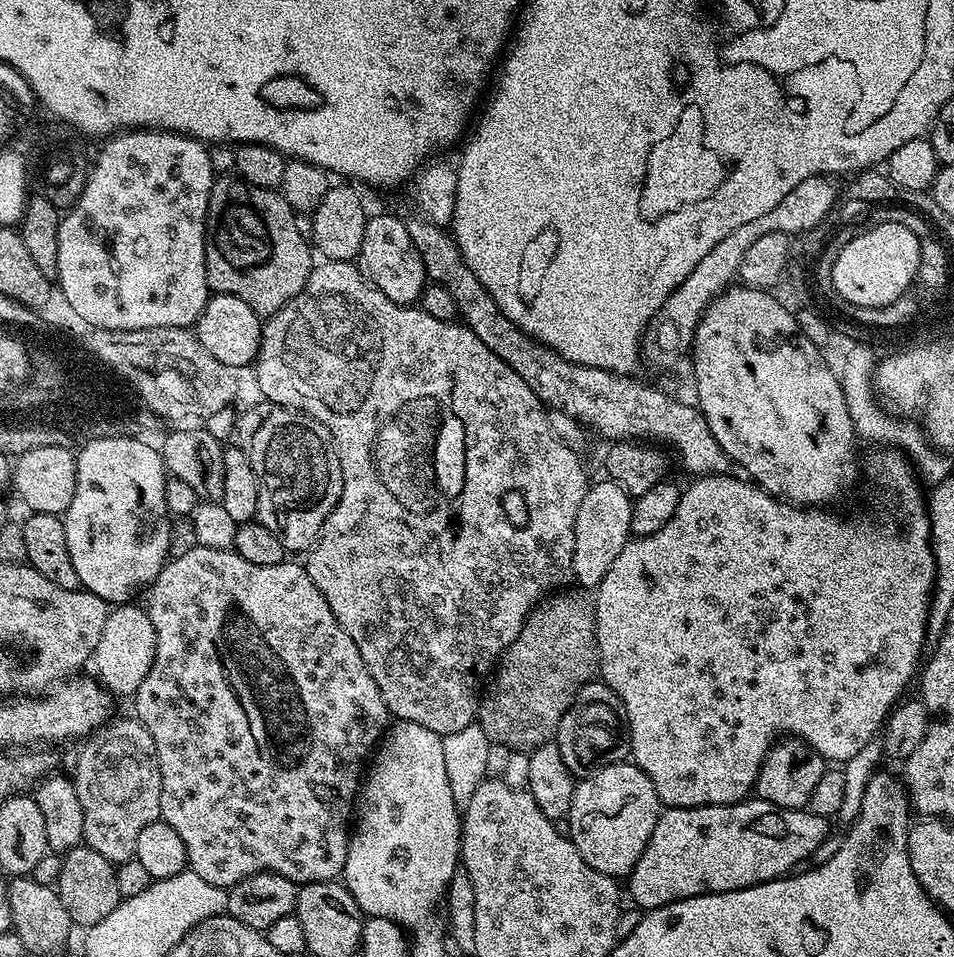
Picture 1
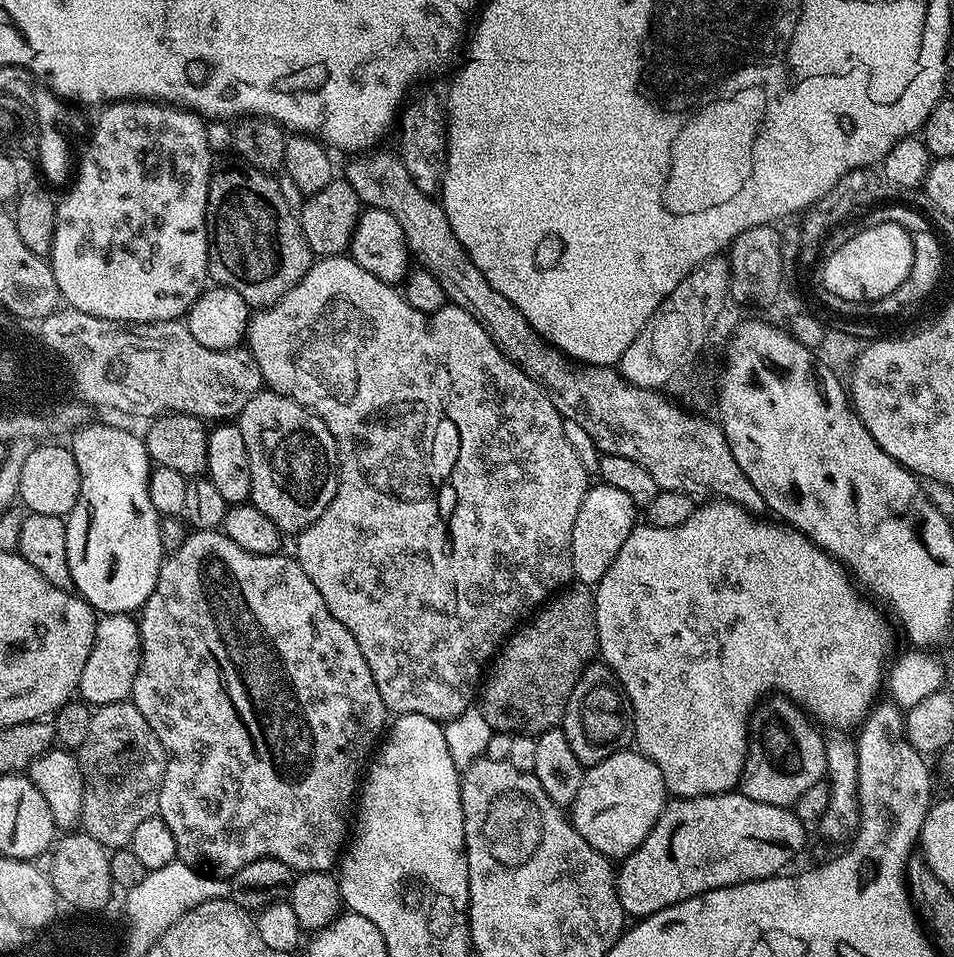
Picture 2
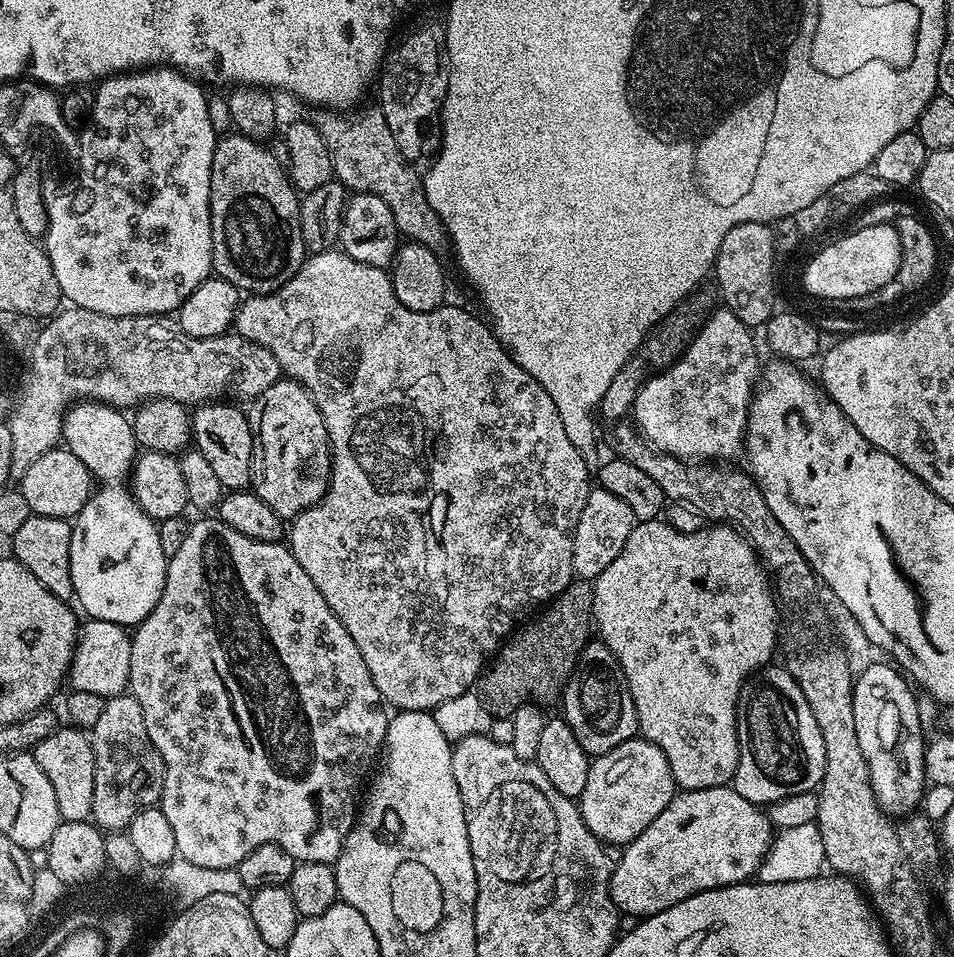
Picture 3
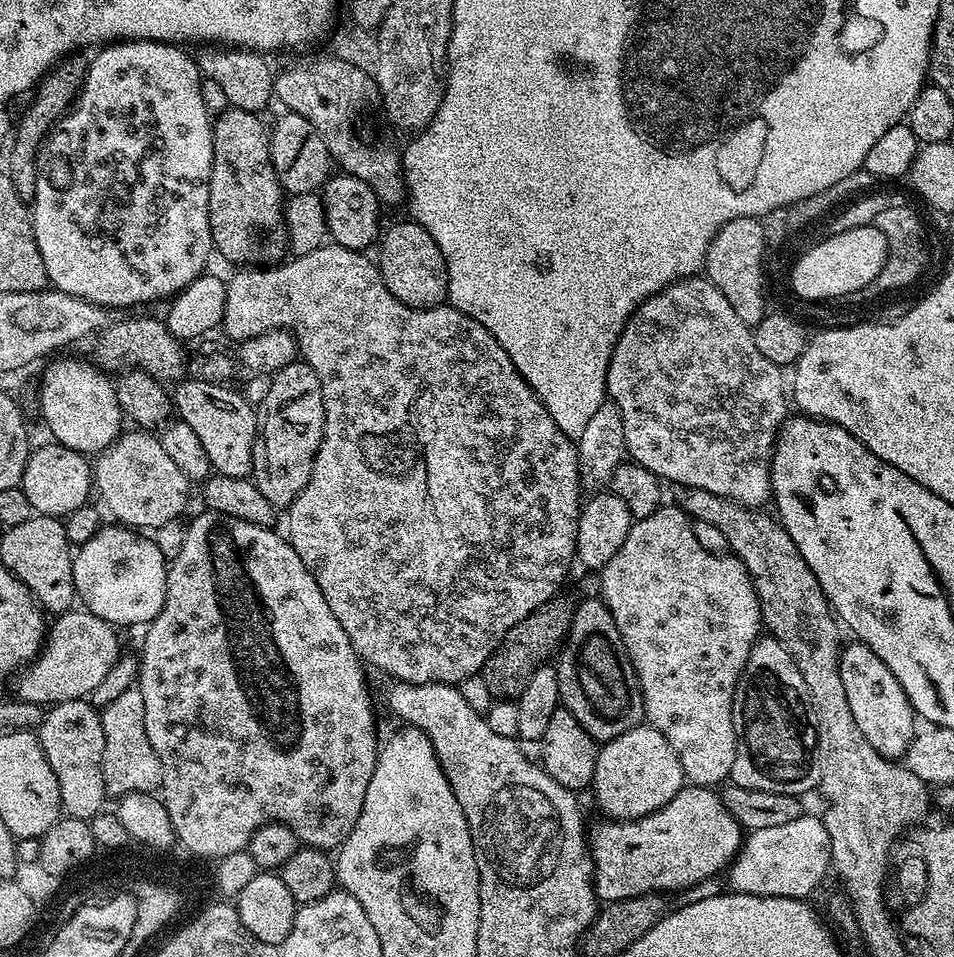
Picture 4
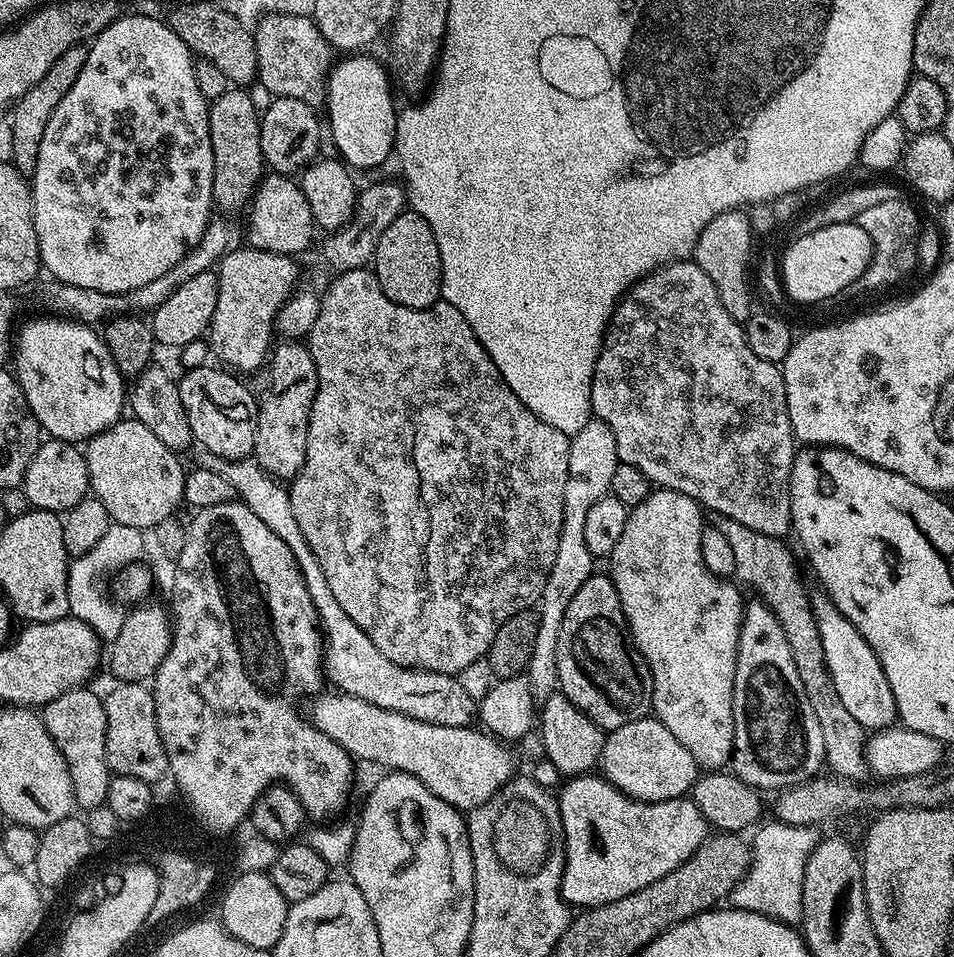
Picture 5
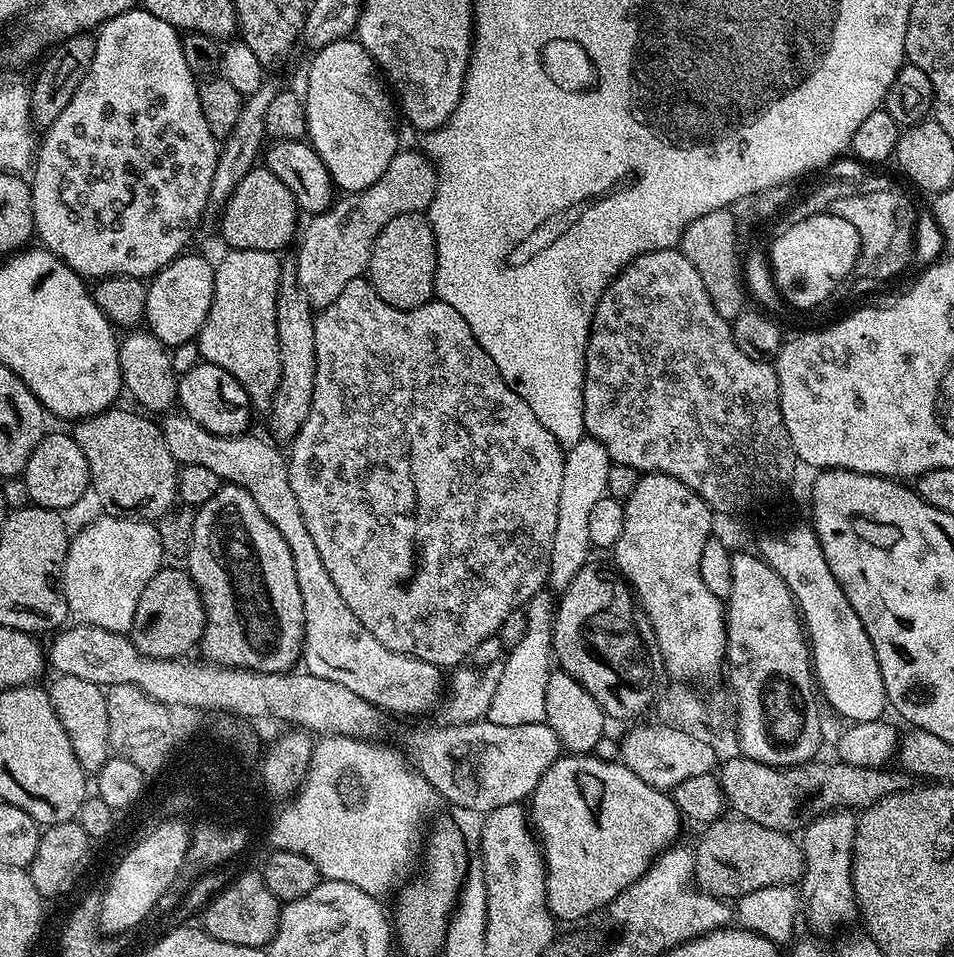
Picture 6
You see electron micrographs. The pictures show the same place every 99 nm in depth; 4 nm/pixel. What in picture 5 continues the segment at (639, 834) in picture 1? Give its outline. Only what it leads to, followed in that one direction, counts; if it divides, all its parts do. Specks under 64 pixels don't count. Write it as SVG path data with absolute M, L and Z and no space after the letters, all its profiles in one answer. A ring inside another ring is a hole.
M655 718L635 720L621 728L611 729L604 742L599 767L604 779L610 781L615 788L646 804L687 797L698 779L698 765L690 750L686 750L686 746L682 746L682 742L678 742L678 738L674 738L674 734L670 734L670 730L666 730L666 726L662 726L662 722Z

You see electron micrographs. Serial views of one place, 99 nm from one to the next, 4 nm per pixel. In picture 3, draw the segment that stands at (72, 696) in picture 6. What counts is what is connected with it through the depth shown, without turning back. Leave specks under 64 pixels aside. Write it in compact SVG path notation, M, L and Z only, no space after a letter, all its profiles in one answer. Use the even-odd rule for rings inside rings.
M61 726L54 734L42 738L31 749L32 757L42 766L42 774L50 778L54 786L54 798L58 802L58 814L61 821L82 822L92 815L94 806L94 762L96 755L87 731L75 726Z

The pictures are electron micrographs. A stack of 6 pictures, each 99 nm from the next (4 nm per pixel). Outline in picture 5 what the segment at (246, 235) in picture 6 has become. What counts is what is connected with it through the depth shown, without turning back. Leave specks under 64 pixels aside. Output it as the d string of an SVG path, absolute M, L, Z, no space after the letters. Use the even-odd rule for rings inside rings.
M265 175L260 185L256 187L256 195L247 205L247 212L247 247L295 257L296 252L304 252L311 246L314 225L310 214L310 202L306 202L306 194L302 194L299 183L293 177Z

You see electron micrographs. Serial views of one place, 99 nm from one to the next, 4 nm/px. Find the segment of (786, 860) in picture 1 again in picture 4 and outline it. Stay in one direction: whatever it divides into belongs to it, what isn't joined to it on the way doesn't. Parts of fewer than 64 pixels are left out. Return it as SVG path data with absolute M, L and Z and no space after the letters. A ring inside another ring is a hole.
M685 786L681 788L678 794L674 794L674 798L670 802L666 802L666 806L662 806L656 812L651 812L649 816L644 816L641 820L621 820L619 822L603 822L604 824L591 825L590 831L587 833L588 847L592 854L592 866L594 869L594 883L596 886L597 897L601 901L625 900L626 898L634 898L635 896L645 896L651 892L661 894L669 894L668 892L680 892L683 888L692 888L695 884L703 882L707 876L716 876L720 871L727 869L740 852L742 845L742 829L740 823L730 814L730 810L722 799L719 791L712 788L701 788L699 786Z

